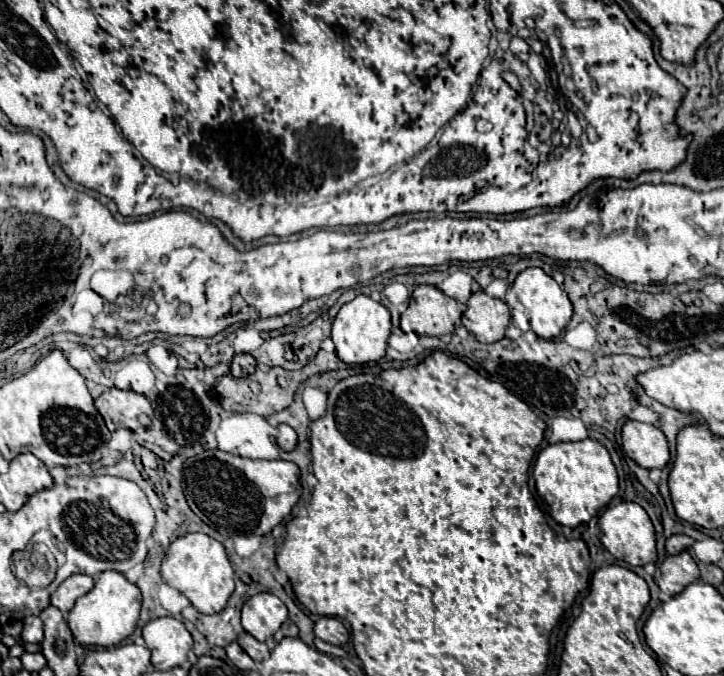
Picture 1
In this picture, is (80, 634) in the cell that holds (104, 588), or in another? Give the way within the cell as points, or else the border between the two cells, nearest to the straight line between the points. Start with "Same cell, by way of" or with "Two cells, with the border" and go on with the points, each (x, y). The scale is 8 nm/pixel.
Same cell, by way of (100, 602)

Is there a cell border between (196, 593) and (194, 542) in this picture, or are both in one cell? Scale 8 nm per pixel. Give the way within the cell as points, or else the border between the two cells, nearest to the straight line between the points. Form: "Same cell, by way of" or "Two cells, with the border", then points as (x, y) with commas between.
Same cell, by way of (201, 569)

